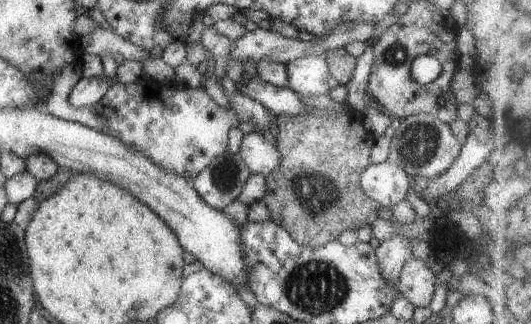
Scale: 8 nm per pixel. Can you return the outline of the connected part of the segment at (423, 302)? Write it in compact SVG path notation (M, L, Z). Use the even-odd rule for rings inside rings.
M410 259L403 266L395 287L400 297L415 307L428 307L436 286L436 274L428 268L426 260Z

